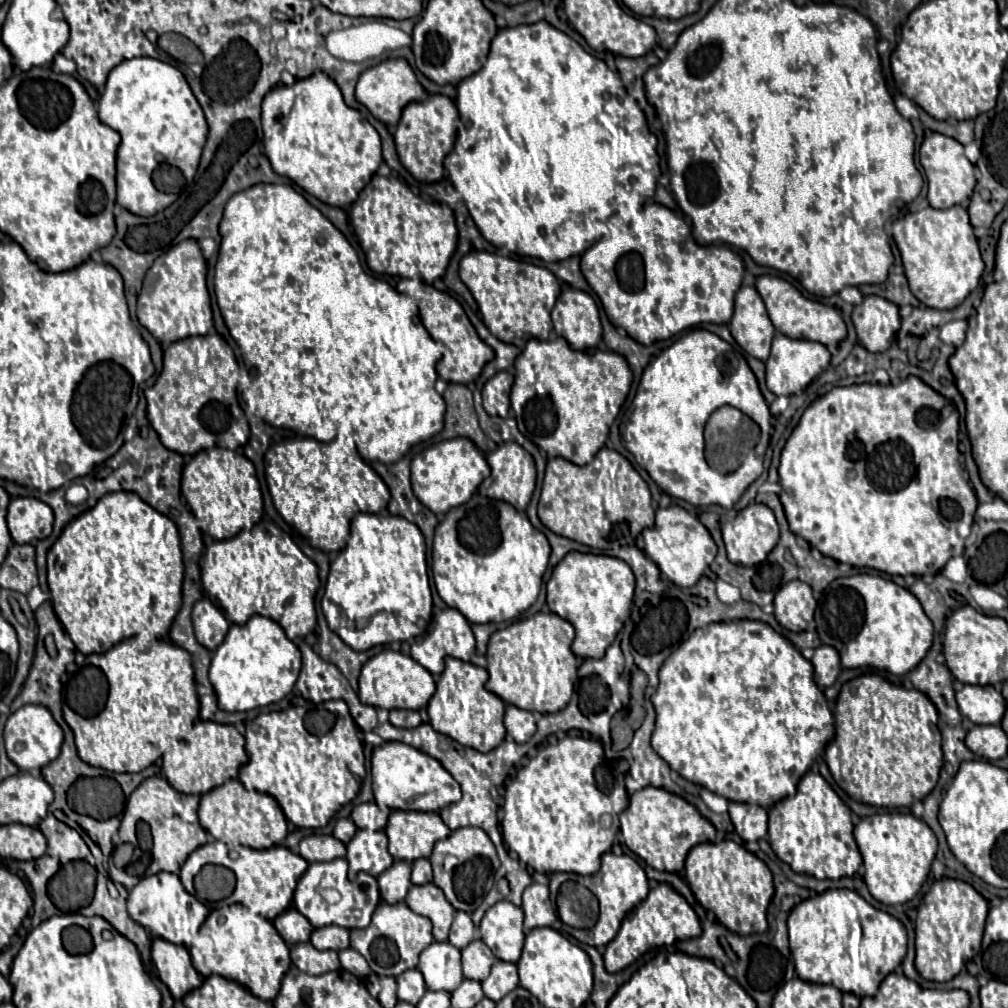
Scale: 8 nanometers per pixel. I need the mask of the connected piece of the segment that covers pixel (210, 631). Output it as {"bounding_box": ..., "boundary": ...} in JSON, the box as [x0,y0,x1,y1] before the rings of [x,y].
{"bounding_box":[192,600,230,652],"boundary":[[[210,600],[196,602],[192,610],[192,624],[194,624],[196,640],[210,652],[214,652],[216,646],[220,646],[220,642],[224,640],[230,628],[224,614]]]}

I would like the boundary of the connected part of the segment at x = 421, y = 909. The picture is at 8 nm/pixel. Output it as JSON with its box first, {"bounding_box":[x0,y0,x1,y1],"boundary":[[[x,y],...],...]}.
{"bounding_box":[404,884,454,942],"boundary":[[[434,884],[412,886],[404,900],[408,908],[432,922],[432,936],[436,942],[448,942],[448,930],[454,918],[454,908]]]}

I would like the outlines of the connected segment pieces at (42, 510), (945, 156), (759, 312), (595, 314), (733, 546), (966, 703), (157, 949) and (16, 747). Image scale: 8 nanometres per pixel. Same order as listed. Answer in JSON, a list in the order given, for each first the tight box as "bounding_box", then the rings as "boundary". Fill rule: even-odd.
[{"bounding_box":[8,498,54,544],"boundary":[[[14,498],[8,508],[8,528],[14,542],[34,544],[52,532],[54,514],[36,498]]]},{"bounding_box":[920,132,976,208],"boundary":[[[938,132],[928,134],[920,148],[920,164],[928,178],[928,202],[932,208],[952,208],[972,196],[976,184],[974,166],[964,156],[964,146],[954,138],[948,138]]]},{"bounding_box":[730,286,774,362],"boundary":[[[742,286],[736,292],[734,316],[730,320],[730,332],[738,346],[750,356],[766,362],[770,344],[774,338],[774,326],[766,314],[764,302],[756,288]]]},{"bounding_box":[552,288,602,350],"boundary":[[[564,288],[552,310],[552,324],[572,350],[596,348],[602,340],[600,312],[592,296],[576,288]]]},{"bounding_box":[722,504,779,566],"boundary":[[[748,504],[733,521],[722,524],[722,538],[725,544],[728,559],[734,564],[742,566],[756,566],[767,559],[770,550],[778,544],[779,526],[772,510],[764,504]],[[734,524],[734,526],[733,526]]]},{"bounding_box":[956,684,1006,724],"boundary":[[[966,684],[956,692],[960,712],[974,724],[1000,724],[1006,710],[1006,700],[994,686],[972,686]]]},{"bounding_box":[152,938,202,998],"boundary":[[[154,938],[152,960],[156,964],[160,980],[168,986],[174,998],[184,998],[184,994],[202,984],[202,978],[194,970],[190,954],[184,946],[176,946],[172,942],[164,942],[162,938]]]},{"bounding_box":[4,704,64,770],"boundary":[[[26,704],[20,710],[12,712],[4,726],[4,746],[8,758],[22,770],[42,770],[50,762],[54,762],[60,754],[60,746],[64,742],[64,732],[58,722],[52,718],[50,710],[40,704]]]}]

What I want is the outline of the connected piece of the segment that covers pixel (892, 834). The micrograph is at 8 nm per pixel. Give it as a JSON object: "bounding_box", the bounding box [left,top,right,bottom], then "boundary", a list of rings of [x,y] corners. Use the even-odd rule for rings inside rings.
{"bounding_box":[854,814,938,906],"boundary":[[[874,814],[860,820],[854,828],[854,838],[864,858],[864,882],[870,894],[888,906],[912,900],[928,878],[938,848],[938,840],[928,824],[912,814]]]}

